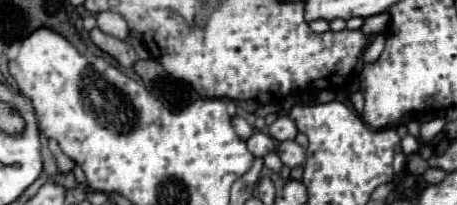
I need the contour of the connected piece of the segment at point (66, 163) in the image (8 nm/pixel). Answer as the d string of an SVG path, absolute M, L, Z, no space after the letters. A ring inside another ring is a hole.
M48 140L48 146L50 146L50 150L52 150L52 154L54 154L54 158L56 158L56 164L58 164L58 170L62 172L62 174L66 174L66 172L70 172L72 168L74 168L74 162L60 150L60 146L58 146L58 142L56 140Z

